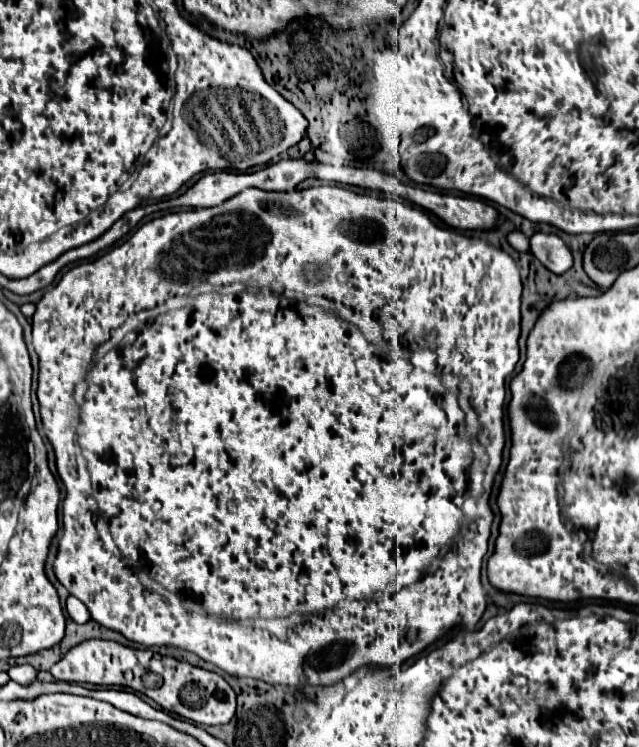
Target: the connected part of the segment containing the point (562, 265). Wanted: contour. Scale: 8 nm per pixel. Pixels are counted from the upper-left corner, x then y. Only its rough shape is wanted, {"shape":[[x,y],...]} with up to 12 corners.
{"shape":[[534,234],[530,250],[554,274],[572,266],[556,234]]}

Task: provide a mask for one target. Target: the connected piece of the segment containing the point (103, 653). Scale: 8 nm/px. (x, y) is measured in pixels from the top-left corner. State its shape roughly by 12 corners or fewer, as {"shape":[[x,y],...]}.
{"shape":[[110,640],[74,646],[50,674],[132,688],[202,726],[236,694],[216,672]]}

